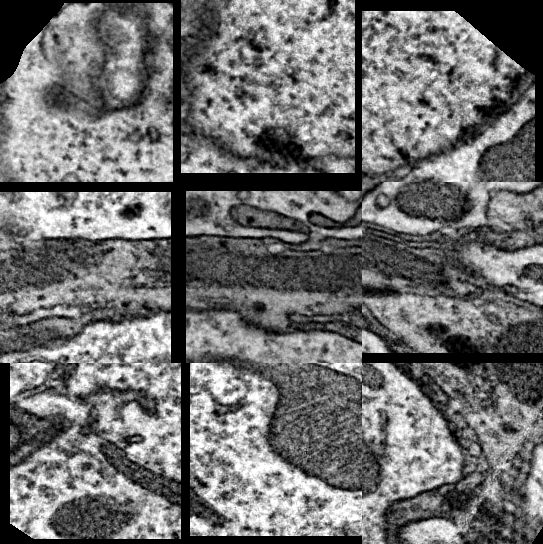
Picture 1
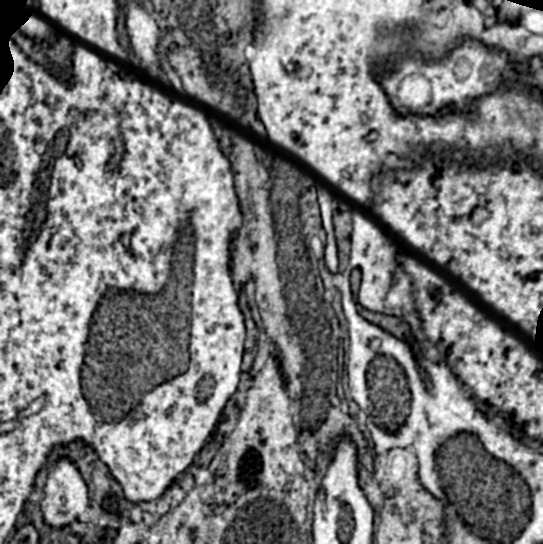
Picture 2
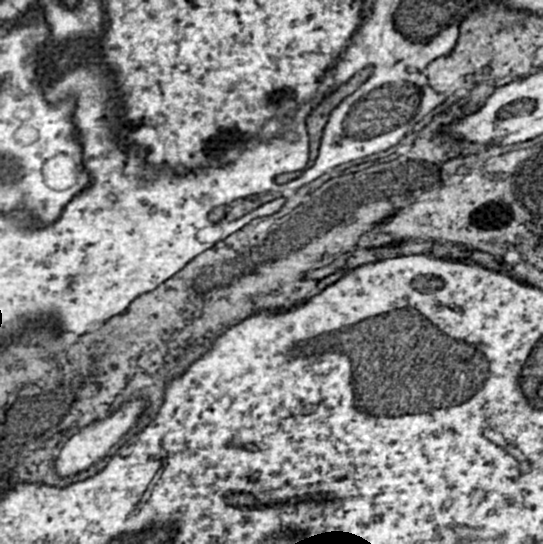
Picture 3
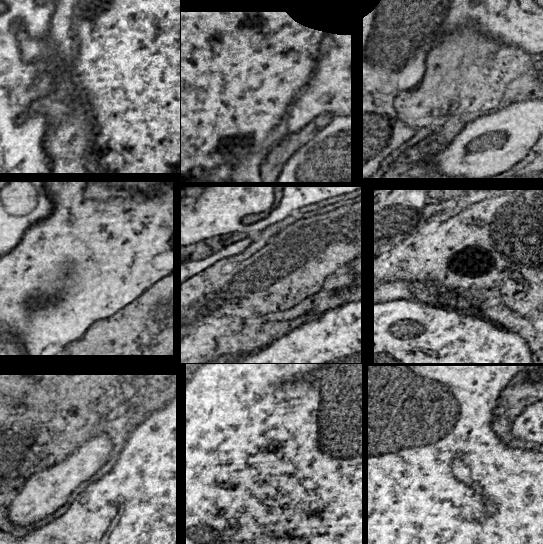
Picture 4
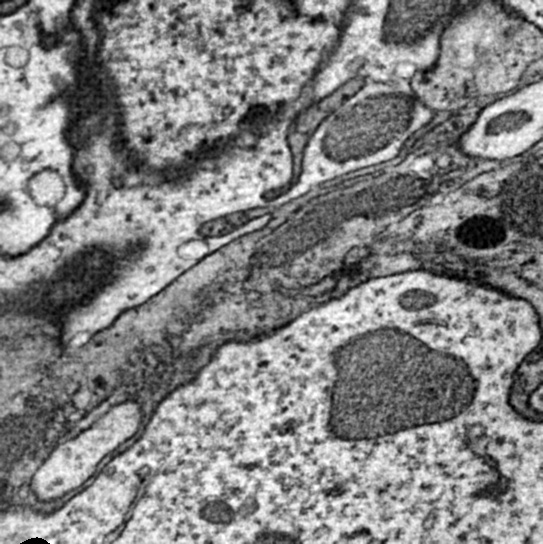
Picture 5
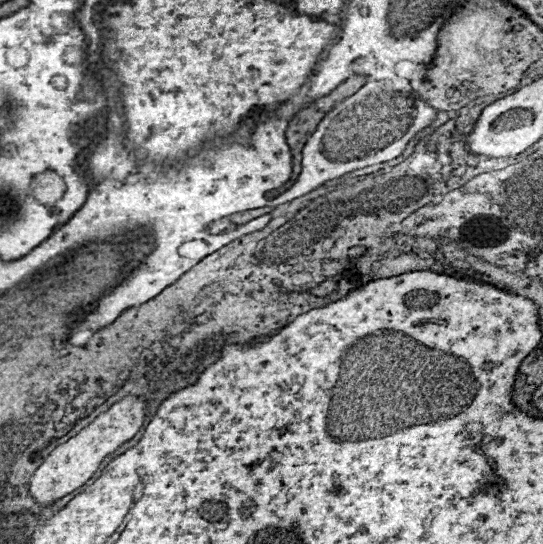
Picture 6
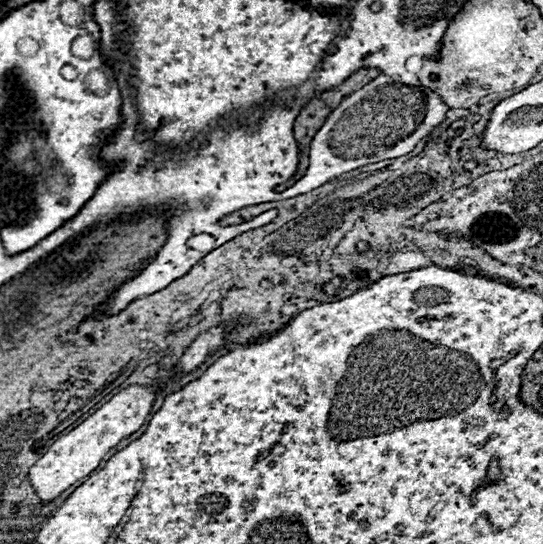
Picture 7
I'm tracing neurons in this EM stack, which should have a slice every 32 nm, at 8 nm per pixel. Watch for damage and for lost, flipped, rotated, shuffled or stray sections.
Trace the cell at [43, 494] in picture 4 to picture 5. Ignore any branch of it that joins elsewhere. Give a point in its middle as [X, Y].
[71, 465]

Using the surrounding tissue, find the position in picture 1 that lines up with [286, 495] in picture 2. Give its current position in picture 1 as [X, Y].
[501, 322]

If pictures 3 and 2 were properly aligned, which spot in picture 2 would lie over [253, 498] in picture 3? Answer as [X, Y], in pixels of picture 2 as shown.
[58, 154]

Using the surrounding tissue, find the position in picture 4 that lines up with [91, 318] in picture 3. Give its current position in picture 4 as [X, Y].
[47, 343]

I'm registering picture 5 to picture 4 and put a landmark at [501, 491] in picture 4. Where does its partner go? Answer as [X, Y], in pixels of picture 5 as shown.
[516, 467]

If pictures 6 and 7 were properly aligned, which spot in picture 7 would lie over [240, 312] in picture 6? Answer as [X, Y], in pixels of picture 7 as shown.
[246, 306]

